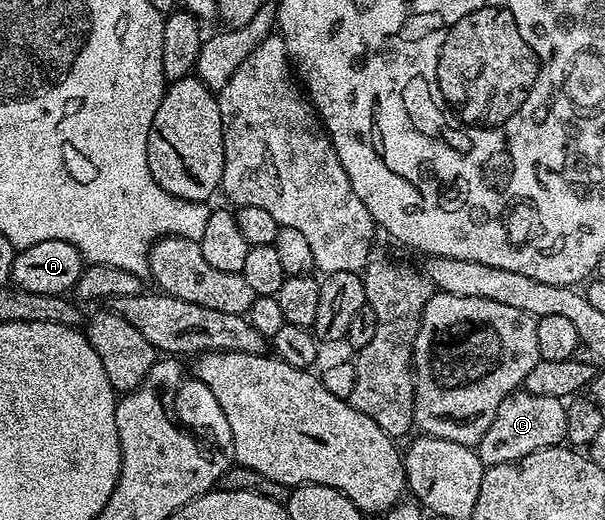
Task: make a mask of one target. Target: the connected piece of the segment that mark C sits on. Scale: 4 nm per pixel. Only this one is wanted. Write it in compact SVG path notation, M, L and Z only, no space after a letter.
M516 389L501 401L497 409L497 417L493 417L493 425L485 429L485 437L481 437L477 448L480 461L487 467L502 463L517 463L521 457L529 457L529 453L537 453L537 449L560 446L567 437L567 403L557 397L529 393L526 389Z

